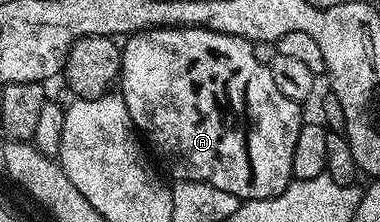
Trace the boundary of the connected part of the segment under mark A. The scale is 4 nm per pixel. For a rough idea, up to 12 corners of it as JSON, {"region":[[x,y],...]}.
{"region":[[152,27],[121,94],[176,180],[293,182],[305,116],[251,40]]}

